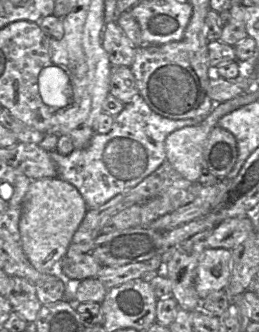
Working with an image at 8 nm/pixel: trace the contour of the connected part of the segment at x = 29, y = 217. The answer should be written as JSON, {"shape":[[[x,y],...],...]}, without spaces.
{"shape":[[[61,178],[31,181],[22,204],[19,232],[23,252],[37,271],[48,274],[59,265],[89,209],[79,191]]]}

